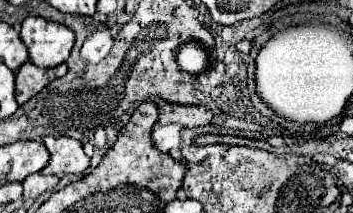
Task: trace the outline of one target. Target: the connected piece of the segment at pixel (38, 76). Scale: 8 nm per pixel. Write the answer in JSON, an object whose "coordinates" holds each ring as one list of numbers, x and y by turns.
{"coordinates":[[26,62,16,76,16,100,18,104,28,102,32,96,36,96,46,84,66,74,66,64,60,64,56,68,38,68,32,62]]}

